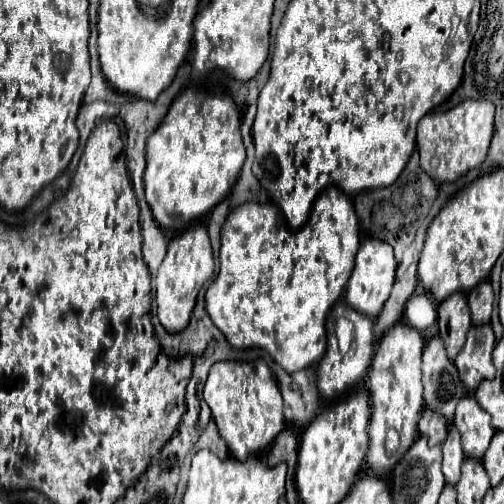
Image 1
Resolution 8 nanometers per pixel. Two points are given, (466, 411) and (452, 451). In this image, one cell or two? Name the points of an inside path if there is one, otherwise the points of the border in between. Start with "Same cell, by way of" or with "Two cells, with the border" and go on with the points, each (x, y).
Two cells, with the border (451, 423), (455, 424), (457, 426), (457, 429), (459, 429), (460, 431), (462, 437), (463, 451), (466, 457)

